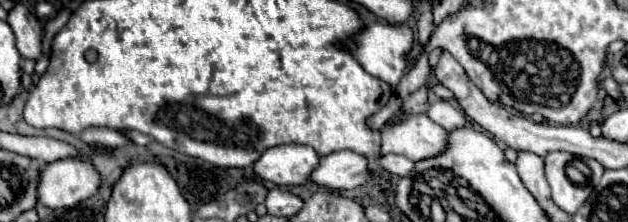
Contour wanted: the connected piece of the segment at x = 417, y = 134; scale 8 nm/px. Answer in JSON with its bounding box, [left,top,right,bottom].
[381,113,447,161]

